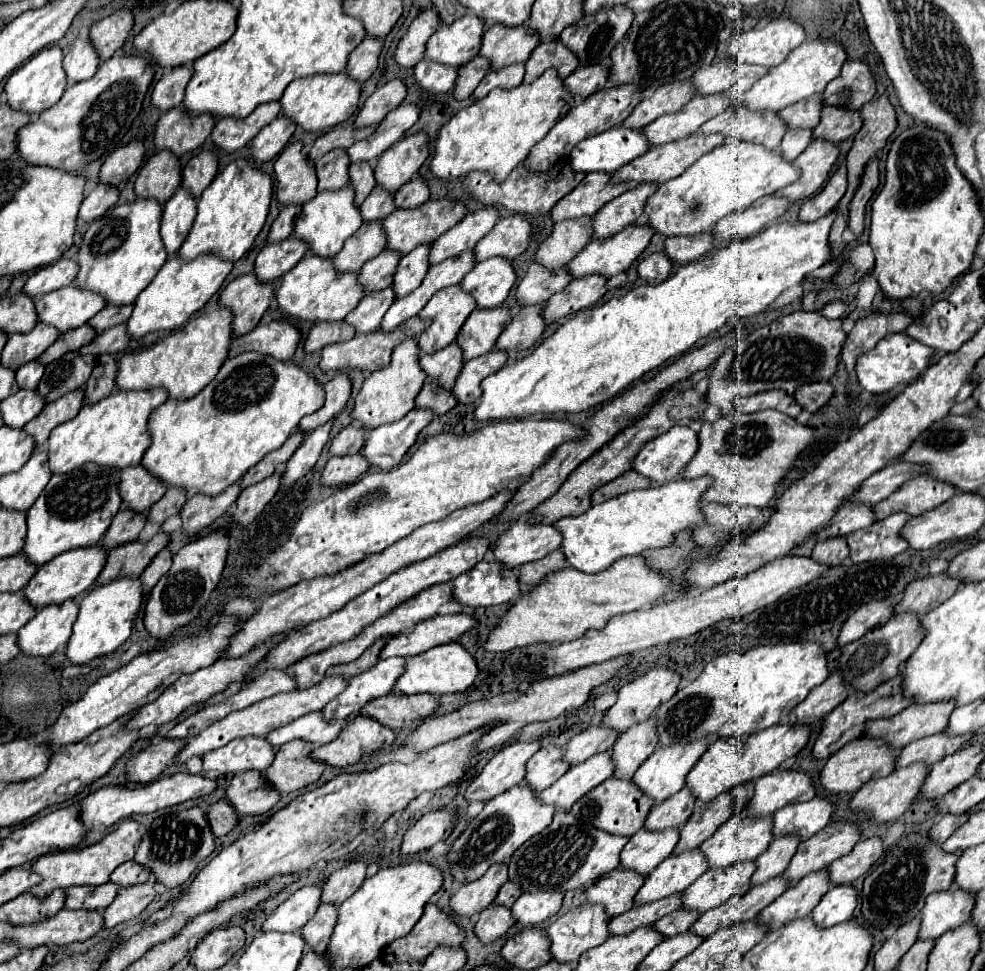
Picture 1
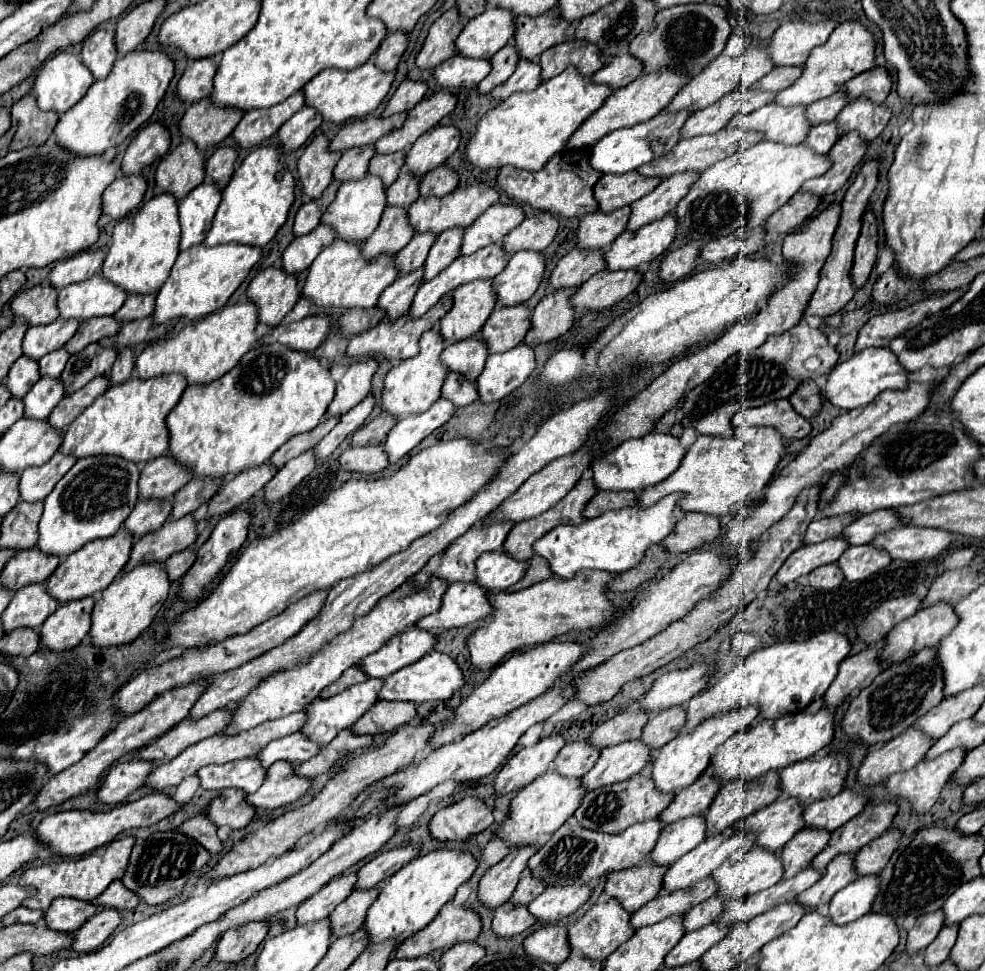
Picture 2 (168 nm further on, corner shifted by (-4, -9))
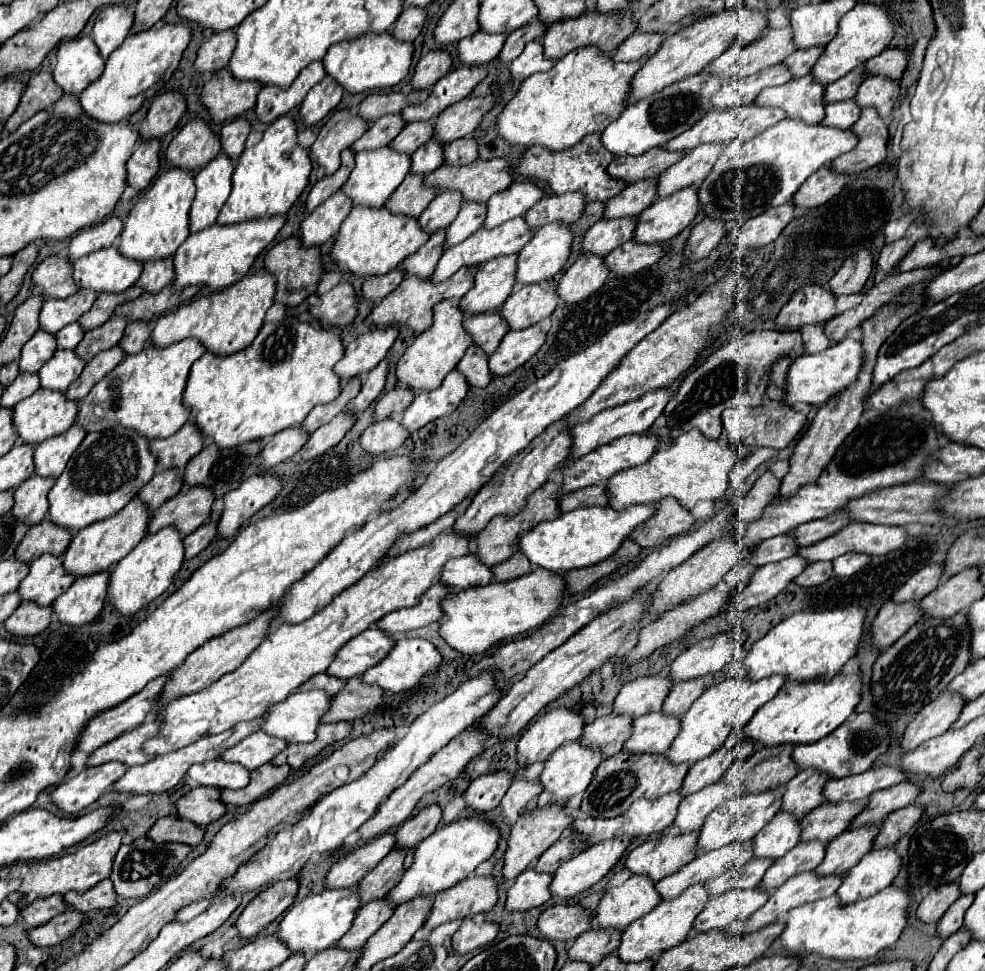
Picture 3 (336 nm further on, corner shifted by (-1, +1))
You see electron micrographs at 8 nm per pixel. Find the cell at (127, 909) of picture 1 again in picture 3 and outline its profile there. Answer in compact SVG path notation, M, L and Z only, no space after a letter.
M69 908L67 912L59 914L57 918L49 920L47 924L27 930L27 936L39 948L55 946L55 944L61 944L63 940L67 940L69 934L73 934L81 926L81 922L83 922L83 914Z

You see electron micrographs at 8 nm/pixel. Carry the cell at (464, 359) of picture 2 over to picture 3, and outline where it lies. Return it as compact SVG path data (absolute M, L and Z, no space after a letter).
M499 312L467 316L463 326L473 336L473 342L479 344L487 354L493 354L503 336L509 332L509 324L505 322L505 318L501 318Z

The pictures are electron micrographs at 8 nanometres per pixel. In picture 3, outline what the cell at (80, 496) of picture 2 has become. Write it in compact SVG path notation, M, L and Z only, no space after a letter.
M117 426L103 432L89 432L49 492L51 508L47 518L57 526L79 532L81 528L119 512L155 472L157 458L149 450L149 440L133 428Z

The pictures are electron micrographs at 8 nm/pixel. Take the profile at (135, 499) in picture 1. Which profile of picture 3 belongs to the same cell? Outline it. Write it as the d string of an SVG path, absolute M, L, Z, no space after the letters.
M185 422L173 436L151 440L151 450L157 454L159 470L165 470L165 466L181 466L187 464L199 450L203 448L203 434L197 430L195 422Z

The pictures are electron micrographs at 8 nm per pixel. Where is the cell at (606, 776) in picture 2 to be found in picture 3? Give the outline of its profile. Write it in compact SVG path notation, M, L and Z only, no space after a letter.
M663 712L643 714L633 722L633 734L623 750L633 750L637 754L665 754L677 732L681 732L681 720L677 716L667 716Z

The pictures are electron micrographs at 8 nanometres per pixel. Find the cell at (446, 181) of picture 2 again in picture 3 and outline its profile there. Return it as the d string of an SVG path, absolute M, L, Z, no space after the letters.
M459 138L445 146L445 164L465 166L477 160L477 156L479 156L479 148L475 138Z

